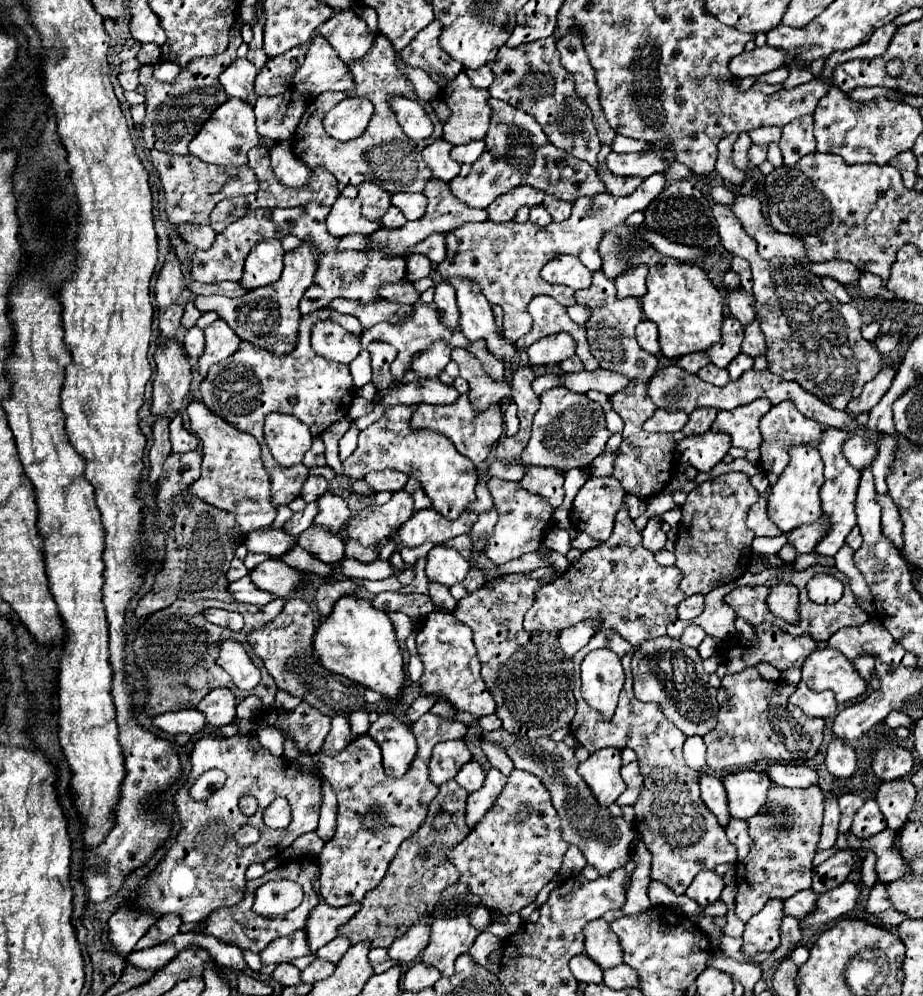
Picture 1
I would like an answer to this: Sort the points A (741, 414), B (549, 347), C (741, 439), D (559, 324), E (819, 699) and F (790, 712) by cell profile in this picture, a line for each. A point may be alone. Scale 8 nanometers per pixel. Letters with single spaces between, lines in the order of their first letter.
A C
B
D
E
F

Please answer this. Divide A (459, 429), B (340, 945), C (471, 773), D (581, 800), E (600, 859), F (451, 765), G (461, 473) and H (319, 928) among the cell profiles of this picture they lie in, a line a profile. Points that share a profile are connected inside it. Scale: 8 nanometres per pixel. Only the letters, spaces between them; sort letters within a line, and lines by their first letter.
A
B
C
D E
F
G
H

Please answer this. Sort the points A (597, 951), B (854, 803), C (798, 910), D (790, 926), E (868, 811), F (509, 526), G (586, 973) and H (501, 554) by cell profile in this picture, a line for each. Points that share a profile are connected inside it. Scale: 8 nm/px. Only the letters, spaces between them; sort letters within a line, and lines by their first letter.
A
B
C
D
E
F H
G

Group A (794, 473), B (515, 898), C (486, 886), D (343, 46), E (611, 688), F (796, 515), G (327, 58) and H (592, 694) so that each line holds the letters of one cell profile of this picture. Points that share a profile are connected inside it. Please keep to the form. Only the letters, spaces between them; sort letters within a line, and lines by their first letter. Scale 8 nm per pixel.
A F
B C
D
E H
G

